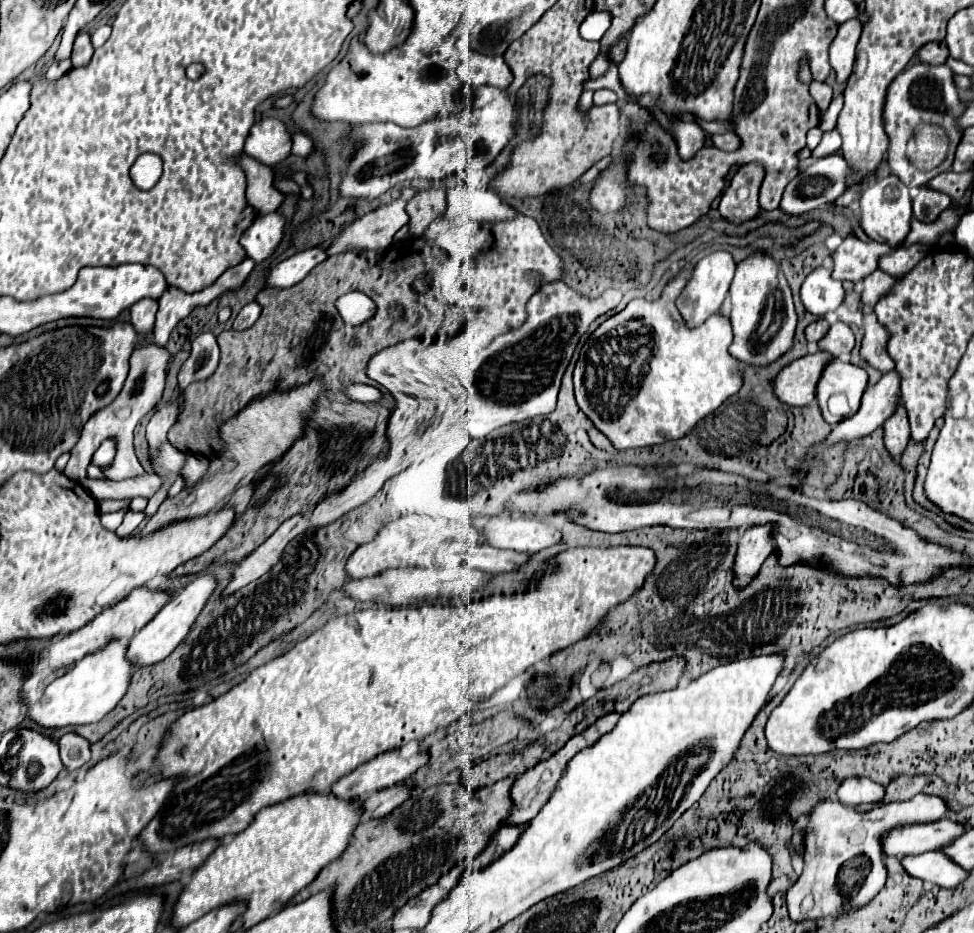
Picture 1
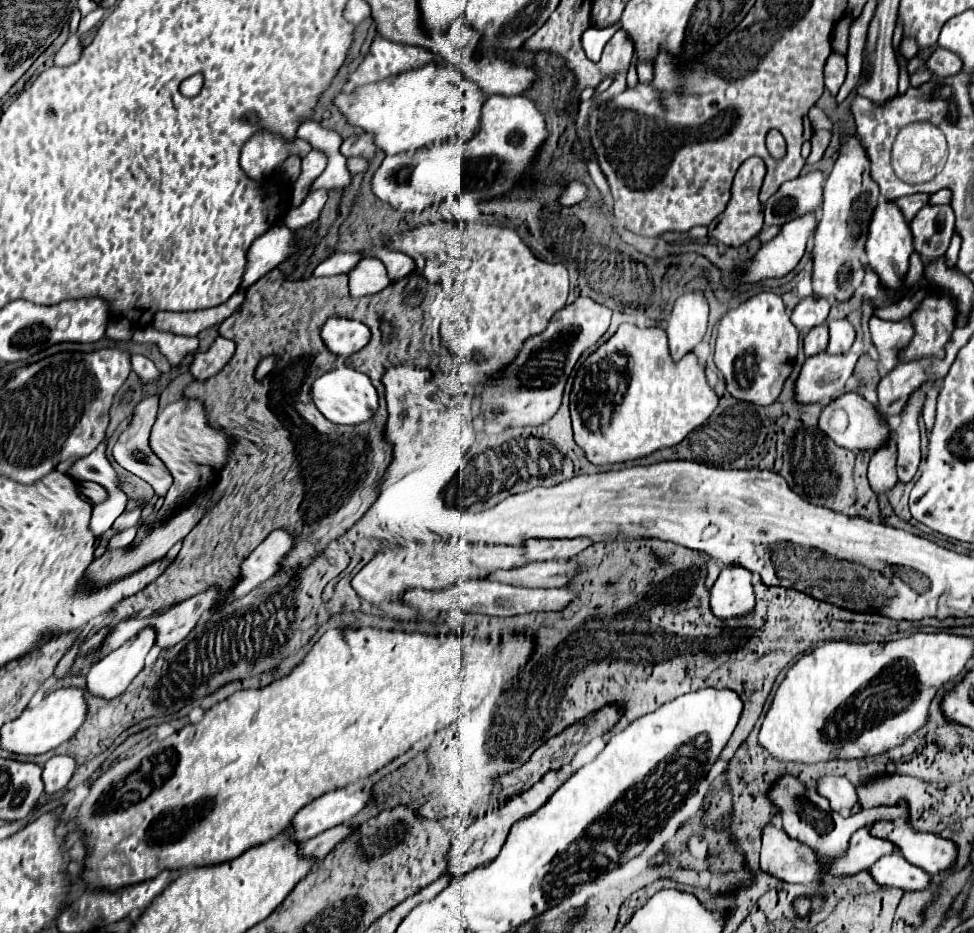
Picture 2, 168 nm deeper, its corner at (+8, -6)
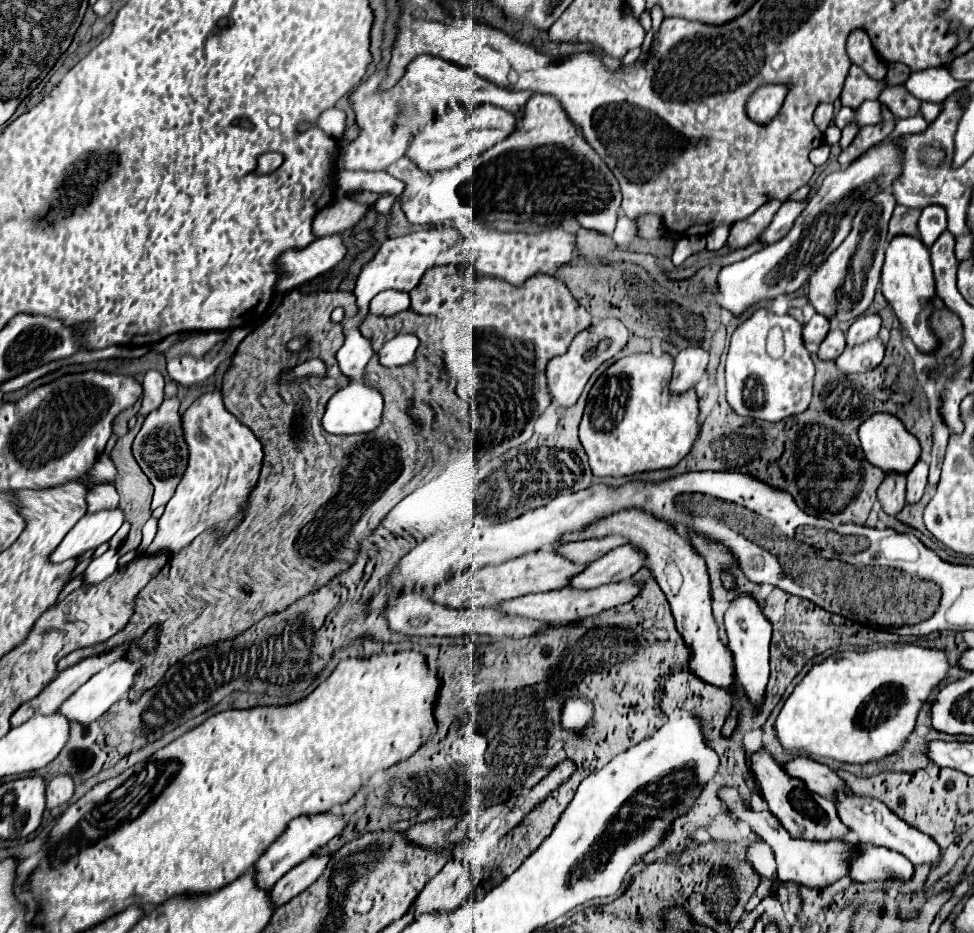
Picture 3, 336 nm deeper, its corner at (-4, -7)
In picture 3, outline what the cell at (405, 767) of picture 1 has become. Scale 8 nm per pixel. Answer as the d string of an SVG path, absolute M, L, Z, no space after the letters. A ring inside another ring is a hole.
M326 812L326 814L312 814L312 816L300 816L294 818L286 832L260 856L260 860L254 864L256 880L262 888L272 888L278 878L282 878L290 868L306 860L310 854L320 850L324 844L328 844L334 836L338 836L344 830L346 822L338 812Z

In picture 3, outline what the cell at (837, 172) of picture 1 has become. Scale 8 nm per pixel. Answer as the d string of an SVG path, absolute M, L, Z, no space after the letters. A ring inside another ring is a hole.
M812 188L808 198L804 198L804 200L786 200L786 202L782 202L782 206L776 212L772 224L766 228L766 232L760 236L760 240L766 242L766 244L774 244L782 236L786 236L790 232L790 228L794 226L794 220L800 216L800 212L806 208L810 198L814 196L814 192L816 192L816 188Z

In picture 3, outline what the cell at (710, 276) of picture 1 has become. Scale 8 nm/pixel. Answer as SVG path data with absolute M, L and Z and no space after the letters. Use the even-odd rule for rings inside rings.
M690 346L680 350L676 356L670 390L674 394L680 394L686 392L688 388L694 388L706 370L706 364L708 364L708 352L702 346Z

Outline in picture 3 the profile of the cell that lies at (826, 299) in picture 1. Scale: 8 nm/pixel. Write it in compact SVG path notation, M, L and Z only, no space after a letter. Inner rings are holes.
M814 314L810 318L810 322L804 324L804 332L802 332L804 344L818 346L824 340L824 336L828 334L828 330L830 330L830 320L826 320L826 316L822 316L822 314Z

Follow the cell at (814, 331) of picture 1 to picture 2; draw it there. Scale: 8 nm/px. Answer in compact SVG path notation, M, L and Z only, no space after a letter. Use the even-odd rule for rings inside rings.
M818 325L818 327L814 327L814 329L806 335L806 339L804 339L804 353L806 353L806 357L812 357L812 355L816 355L816 353L826 351L828 339L830 339L830 335L828 335L828 325Z

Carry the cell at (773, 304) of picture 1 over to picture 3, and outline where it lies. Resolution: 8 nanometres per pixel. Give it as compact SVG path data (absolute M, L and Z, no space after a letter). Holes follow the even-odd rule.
M758 308L748 320L744 320L734 330L726 356L726 396L728 404L740 416L778 422L788 416L804 412L812 398L812 378L814 378L814 362L802 340L802 324L794 316L790 314L778 316L768 312L766 308Z

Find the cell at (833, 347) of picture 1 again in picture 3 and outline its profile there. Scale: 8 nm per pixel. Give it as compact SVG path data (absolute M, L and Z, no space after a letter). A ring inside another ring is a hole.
M864 314L848 328L848 332L846 332L846 346L864 344L866 340L876 338L878 330L880 330L880 316Z

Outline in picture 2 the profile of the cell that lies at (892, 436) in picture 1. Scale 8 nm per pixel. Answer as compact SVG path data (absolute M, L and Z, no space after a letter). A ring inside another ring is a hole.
M894 439L888 441L886 447L882 447L878 453L872 455L870 467L868 467L868 481L874 493L886 493L896 483L896 443Z

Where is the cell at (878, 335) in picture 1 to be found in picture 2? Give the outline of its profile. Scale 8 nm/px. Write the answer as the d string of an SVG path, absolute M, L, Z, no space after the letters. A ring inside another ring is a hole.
M872 317L870 333L872 333L874 347L878 349L880 365L886 367L888 371L892 371L896 367L896 363L900 361L898 359L900 351L904 351L910 345L910 341L914 337L914 327L912 327L910 319L884 321L884 319Z

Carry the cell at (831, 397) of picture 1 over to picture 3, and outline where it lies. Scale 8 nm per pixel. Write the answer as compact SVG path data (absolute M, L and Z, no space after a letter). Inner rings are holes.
M874 414L870 418L866 418L866 422L862 422L862 426L858 426L858 438L864 450L864 456L870 464L882 468L886 474L888 472L910 472L910 468L916 464L916 460L920 458L920 442L916 440L916 436L912 436L904 424L896 418L896 416L888 416L888 414Z

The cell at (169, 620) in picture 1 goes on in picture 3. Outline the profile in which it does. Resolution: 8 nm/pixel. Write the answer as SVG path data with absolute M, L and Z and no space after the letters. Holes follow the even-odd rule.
M120 658L114 664L110 664L108 668L100 670L98 674L94 674L84 686L80 686L62 706L62 714L70 720L70 722L80 722L80 724L90 724L92 720L98 720L112 704L116 704L118 700L128 696L128 690L134 684L134 676L138 672L138 664L134 664L132 660Z

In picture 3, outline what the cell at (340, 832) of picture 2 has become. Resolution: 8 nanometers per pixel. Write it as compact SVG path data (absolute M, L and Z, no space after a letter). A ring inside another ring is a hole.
M320 854L320 856L310 856L298 866L294 866L288 874L284 874L272 888L272 900L276 906L286 904L292 900L296 894L306 890L318 876L322 876L326 864L330 862L330 854Z

